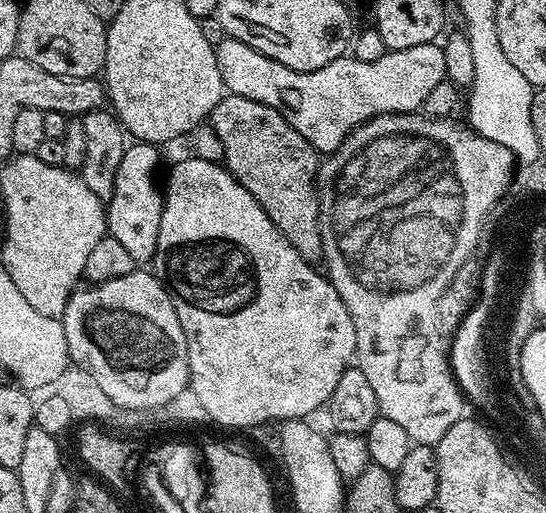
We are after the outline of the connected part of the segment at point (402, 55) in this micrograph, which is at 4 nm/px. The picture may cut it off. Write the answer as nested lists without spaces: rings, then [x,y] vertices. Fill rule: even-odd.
[[[225,35],[223,39],[217,39],[214,47],[218,74],[222,74],[225,89],[231,95],[250,98],[278,110],[278,114],[282,114],[282,118],[286,118],[286,122],[290,122],[290,126],[294,126],[294,130],[298,130],[298,134],[320,154],[338,150],[356,127],[375,116],[423,109],[434,86],[446,78],[444,49],[436,42],[397,52],[389,50],[374,62],[362,62],[345,54],[318,70],[299,72],[282,66],[282,62],[254,50],[254,46],[246,46],[246,42],[233,36]]]

